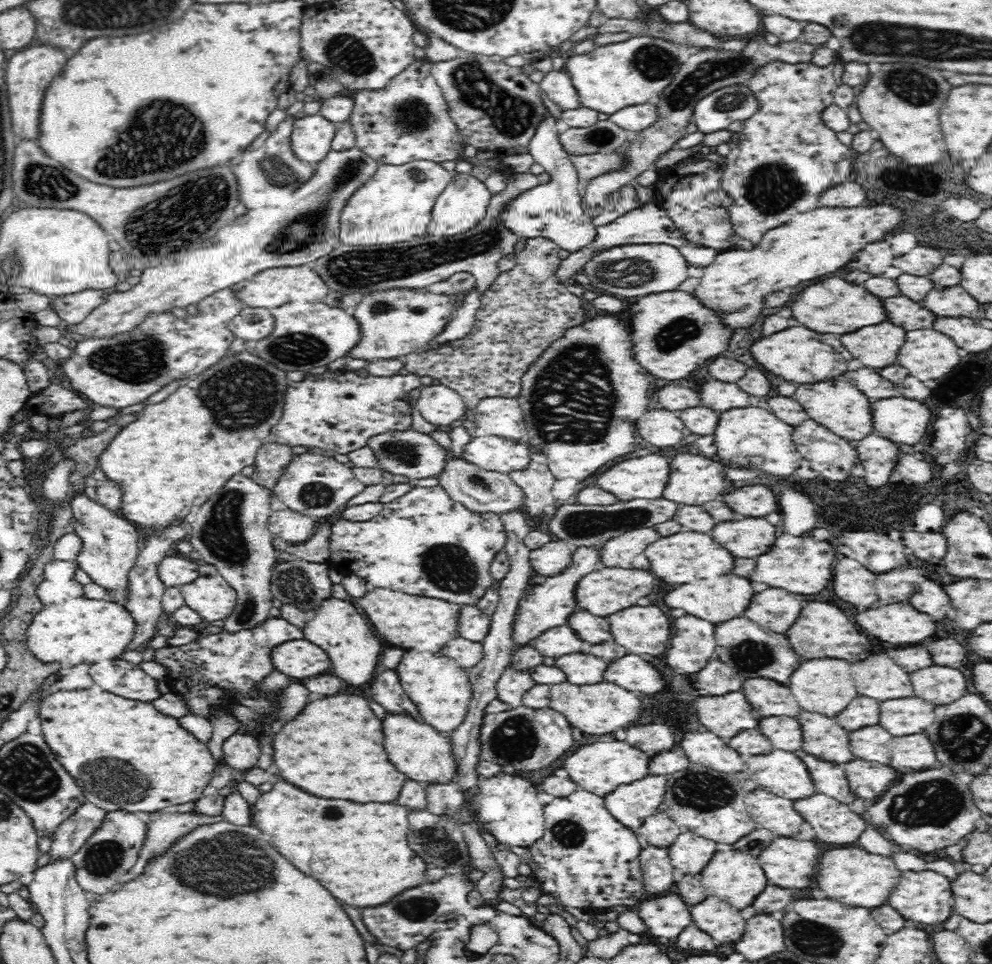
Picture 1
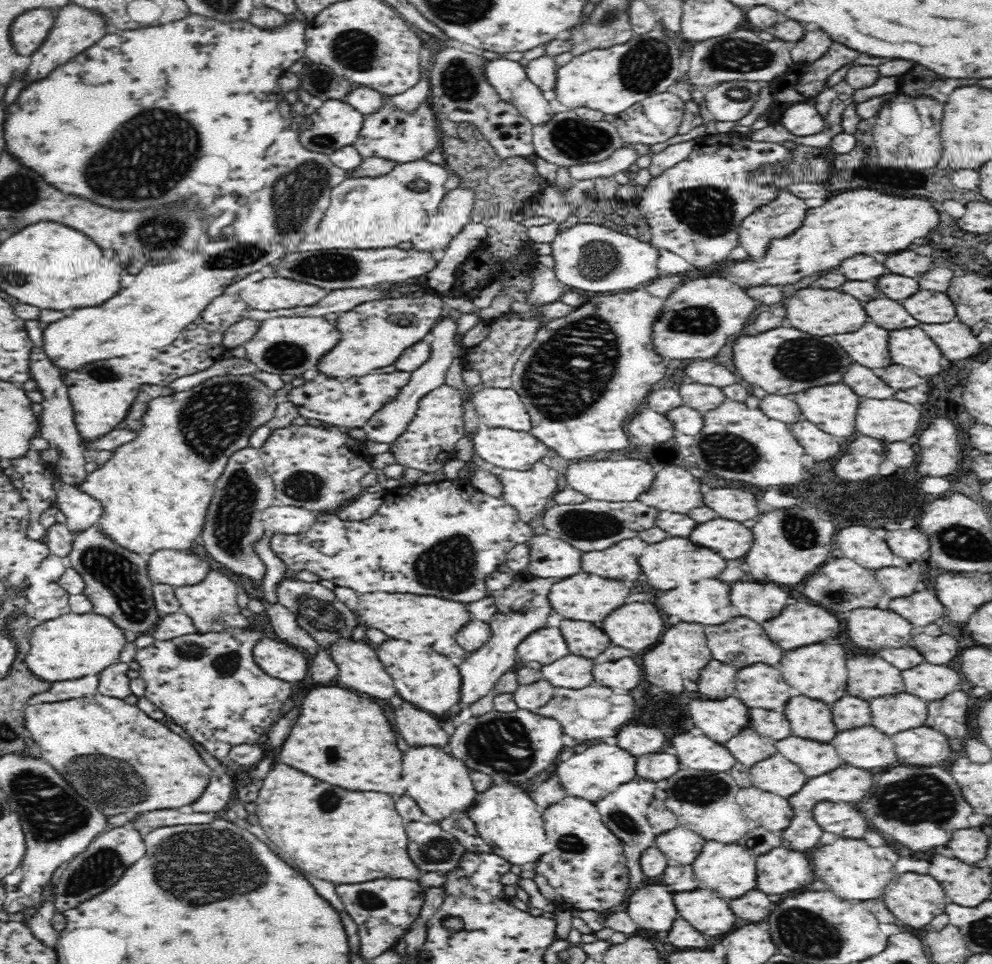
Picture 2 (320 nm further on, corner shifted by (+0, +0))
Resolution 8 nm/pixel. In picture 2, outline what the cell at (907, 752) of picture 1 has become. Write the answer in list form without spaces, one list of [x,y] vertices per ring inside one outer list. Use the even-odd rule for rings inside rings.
[[[914,728],[902,734],[894,734],[896,754],[906,764],[938,764],[948,758],[948,742],[932,728]]]

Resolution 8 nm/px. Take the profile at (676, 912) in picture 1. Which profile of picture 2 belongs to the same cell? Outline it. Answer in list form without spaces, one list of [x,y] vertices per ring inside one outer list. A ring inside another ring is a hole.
[[[643,885],[630,896],[626,912],[640,928],[668,932],[678,918],[672,894],[664,885]]]

